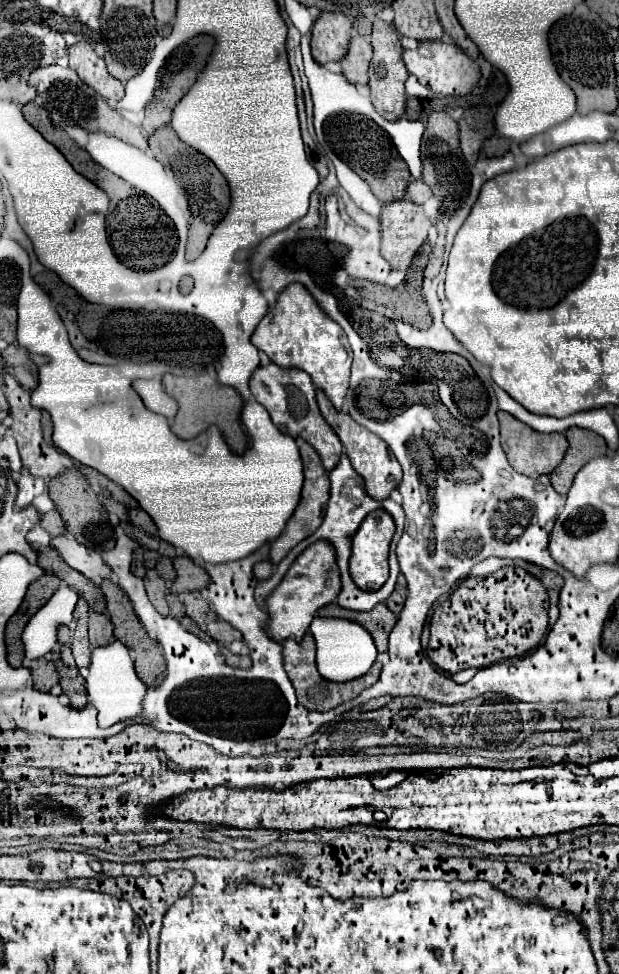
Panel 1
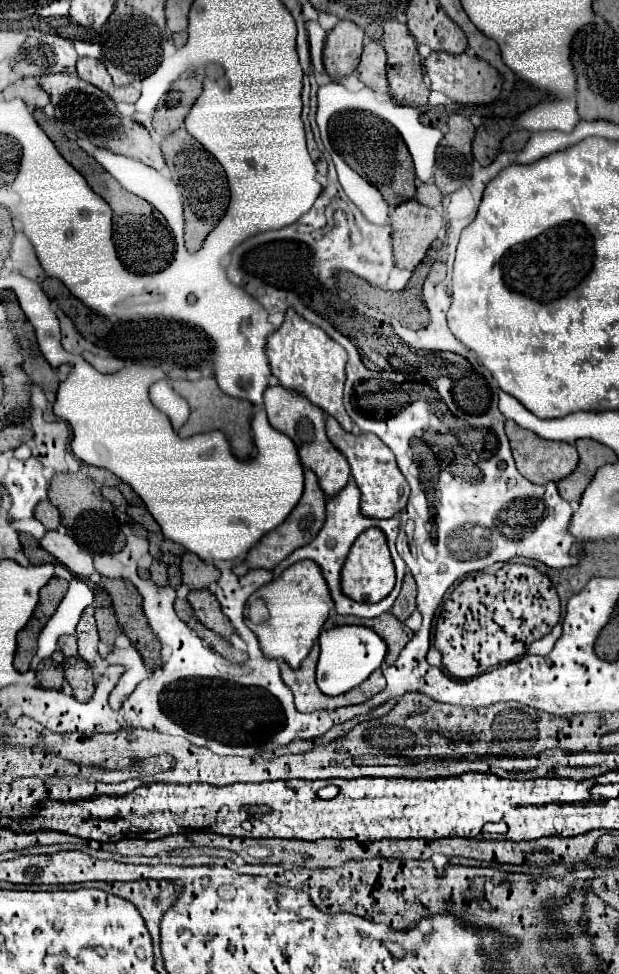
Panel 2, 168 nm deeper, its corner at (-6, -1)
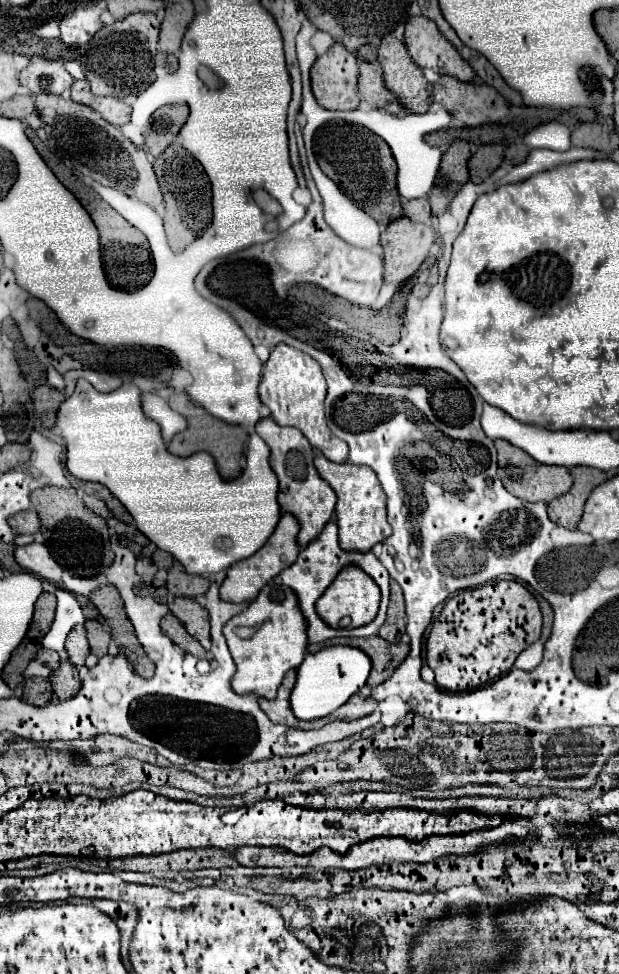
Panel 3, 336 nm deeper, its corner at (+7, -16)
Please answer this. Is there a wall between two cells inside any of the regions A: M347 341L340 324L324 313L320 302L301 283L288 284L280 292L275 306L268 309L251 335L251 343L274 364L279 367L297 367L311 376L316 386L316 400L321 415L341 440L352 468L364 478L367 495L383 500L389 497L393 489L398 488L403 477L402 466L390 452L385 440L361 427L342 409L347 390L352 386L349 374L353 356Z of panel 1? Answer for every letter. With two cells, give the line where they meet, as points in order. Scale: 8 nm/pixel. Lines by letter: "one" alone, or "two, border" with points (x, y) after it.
A: two, border (316, 389), (319, 388), (336, 408), (342, 410)

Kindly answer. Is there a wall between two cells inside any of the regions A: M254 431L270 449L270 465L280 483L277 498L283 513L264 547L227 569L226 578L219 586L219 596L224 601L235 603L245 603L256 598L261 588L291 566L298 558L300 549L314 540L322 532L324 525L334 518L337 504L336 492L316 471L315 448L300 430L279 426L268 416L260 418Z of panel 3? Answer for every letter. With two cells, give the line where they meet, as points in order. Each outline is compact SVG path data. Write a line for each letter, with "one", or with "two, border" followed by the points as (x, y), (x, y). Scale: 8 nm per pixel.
A: two, border (283, 512), (290, 511), (299, 522), (297, 542), (302, 547)

